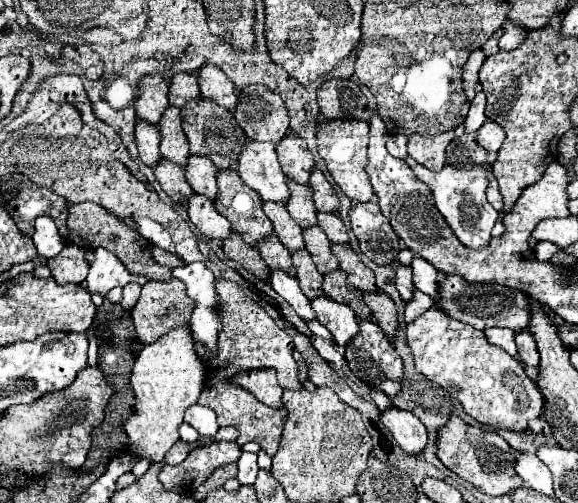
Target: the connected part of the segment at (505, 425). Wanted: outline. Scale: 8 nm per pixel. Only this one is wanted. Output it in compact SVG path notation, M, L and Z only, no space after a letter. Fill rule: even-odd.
M415 256L411 268L417 290L433 298L433 306L425 314L421 314L417 322L407 324L405 336L415 356L415 368L431 382L445 388L453 398L457 398L463 404L465 412L471 414L477 422L509 432L525 430L529 420L539 418L545 406L537 384L525 374L523 366L513 356L489 344L483 330L463 324L443 312L443 308L439 306L439 272L427 260Z

